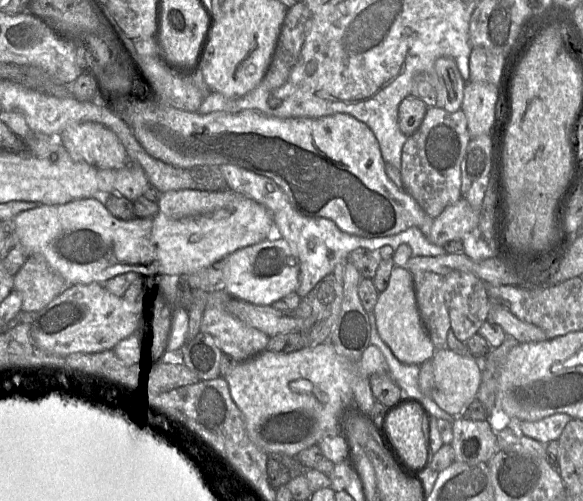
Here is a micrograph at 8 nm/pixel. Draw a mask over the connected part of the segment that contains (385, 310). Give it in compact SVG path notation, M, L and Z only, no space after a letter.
M396 266L393 268L387 288L379 294L374 314L381 339L400 362L421 365L432 359L435 347L422 322L416 302L413 274L408 269Z

